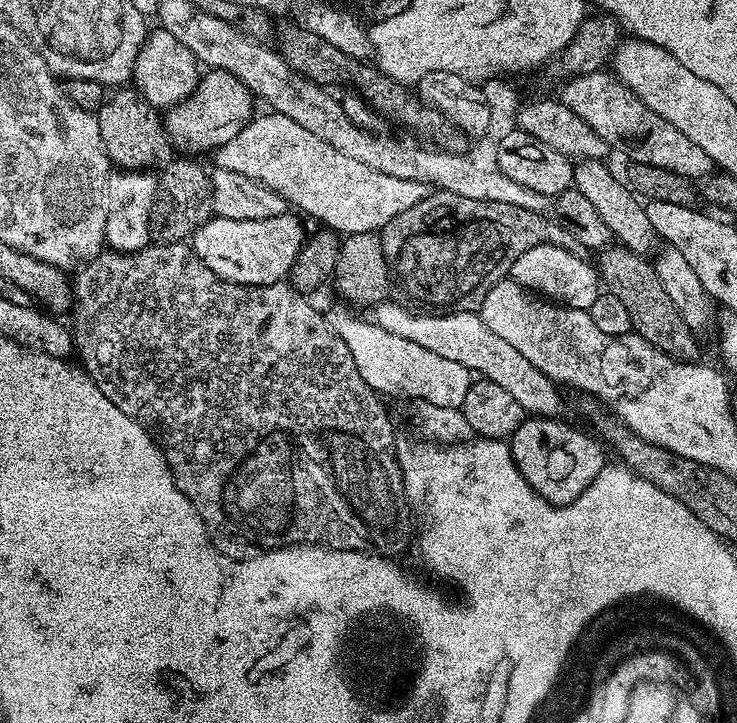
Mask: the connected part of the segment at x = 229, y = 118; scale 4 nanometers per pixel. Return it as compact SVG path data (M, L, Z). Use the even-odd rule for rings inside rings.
M209 68L201 75L196 88L182 102L163 113L164 130L181 153L208 152L221 148L238 134L253 118L254 97L250 89L234 74L221 68Z

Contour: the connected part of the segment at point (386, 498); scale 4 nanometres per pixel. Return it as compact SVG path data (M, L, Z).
M152 242L137 252L105 250L79 265L74 275L70 331L75 355L80 355L79 363L98 390L102 390L122 414L153 429L160 428L158 440L168 459L168 468L182 494L186 494L196 507L197 517L203 522L215 551L229 558L243 558L253 550L286 550L292 544L322 544L335 550L369 550L375 544L381 544L388 552L395 550L396 523L400 520L400 511L406 508L404 479L400 463L396 461L397 433L392 433L392 420L384 409L381 393L362 380L346 342L324 322L305 293L287 282L250 286L218 278L218 274L214 274L214 270L210 270L210 266L206 266L206 262L193 254L184 242Z

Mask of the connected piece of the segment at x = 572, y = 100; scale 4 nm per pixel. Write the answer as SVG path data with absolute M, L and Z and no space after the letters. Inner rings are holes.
M583 71L579 76L571 77L561 88L564 89L558 93L559 99L578 114L582 122L586 122L598 134L598 138L608 144L609 149L616 151L617 148L625 152L631 163L662 166L662 170L670 170L689 178L713 175L714 165L710 154L706 154L702 146L690 142L682 130L670 126L662 114L654 114L654 110L650 110L650 106L639 100L611 71Z

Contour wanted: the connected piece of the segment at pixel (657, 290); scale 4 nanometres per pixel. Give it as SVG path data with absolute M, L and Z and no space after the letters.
M623 246L605 247L600 254L599 279L603 287L613 292L618 302L622 302L622 306L626 306L632 323L631 331L646 338L650 346L670 354L675 360L699 361L701 356L700 344L696 341L699 340L697 333L692 332L686 322L682 322L682 314L678 314L674 302L670 302L670 297L662 287L662 282L658 282L658 274L652 268L652 260Z

